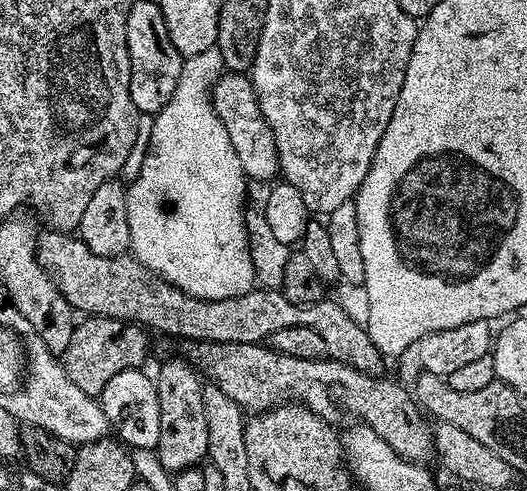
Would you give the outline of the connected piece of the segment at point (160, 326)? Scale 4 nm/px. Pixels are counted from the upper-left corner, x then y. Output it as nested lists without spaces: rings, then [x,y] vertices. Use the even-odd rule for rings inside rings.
[[[47,229],[44,232],[44,235],[42,232],[37,239],[39,261],[47,274],[51,276],[51,280],[59,287],[65,301],[69,301],[72,309],[84,316],[104,315],[114,319],[123,319],[127,323],[146,325],[152,332],[155,330],[163,335],[176,335],[179,339],[191,339],[192,344],[263,343],[270,340],[272,335],[281,333],[281,329],[293,329],[293,325],[305,325],[323,338],[328,356],[338,363],[344,363],[358,371],[368,371],[371,375],[380,374],[384,370],[382,367],[385,357],[379,352],[377,345],[373,345],[366,326],[360,320],[358,323],[341,304],[334,303],[331,297],[325,297],[308,307],[289,301],[289,297],[285,297],[279,289],[252,289],[244,295],[221,301],[198,299],[177,289],[172,283],[150,271],[141,260],[130,253],[117,257],[97,257],[97,253],[93,253],[85,245],[85,241],[79,239],[78,234],[54,229]]]

